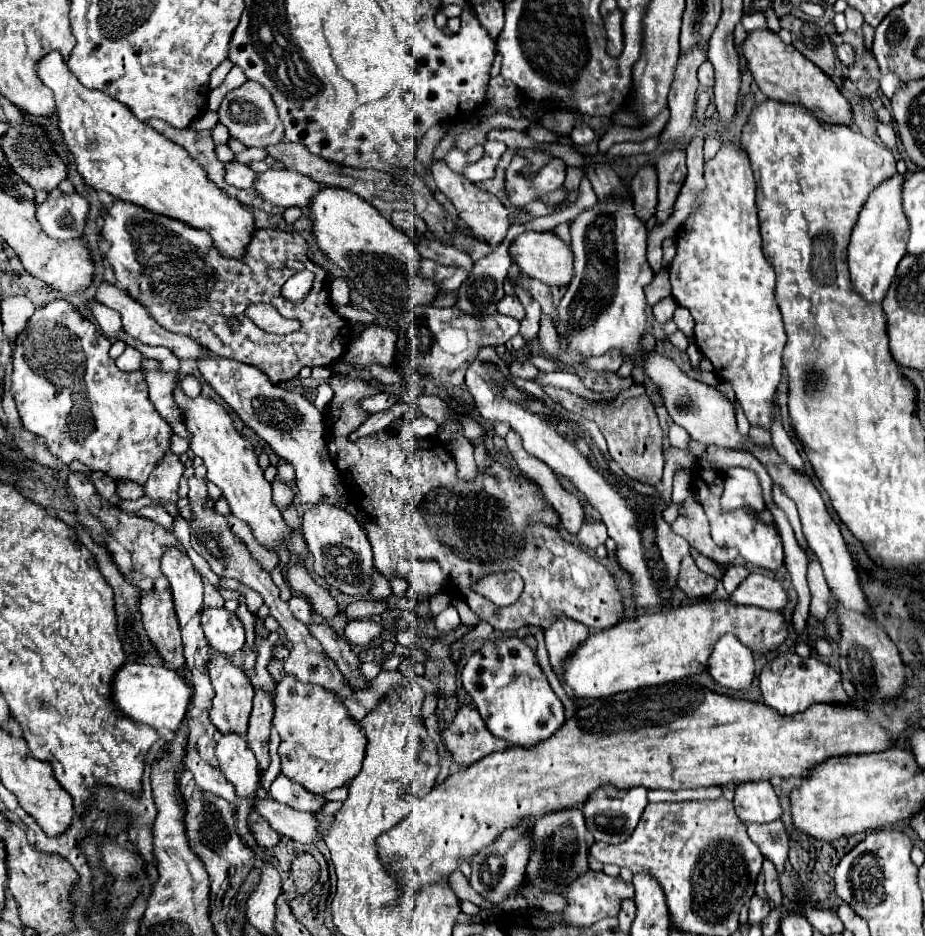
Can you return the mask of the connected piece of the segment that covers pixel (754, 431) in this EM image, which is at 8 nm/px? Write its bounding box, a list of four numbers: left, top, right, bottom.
[749,427,772,447]

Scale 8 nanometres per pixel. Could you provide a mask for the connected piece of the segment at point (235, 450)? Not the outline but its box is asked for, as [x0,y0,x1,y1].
[173,380,307,554]

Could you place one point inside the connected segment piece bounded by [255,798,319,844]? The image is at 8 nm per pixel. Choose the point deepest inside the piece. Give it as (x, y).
(300, 826)

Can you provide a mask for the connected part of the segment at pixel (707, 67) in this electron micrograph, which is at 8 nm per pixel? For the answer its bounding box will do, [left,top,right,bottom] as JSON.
[699,62,715,90]

